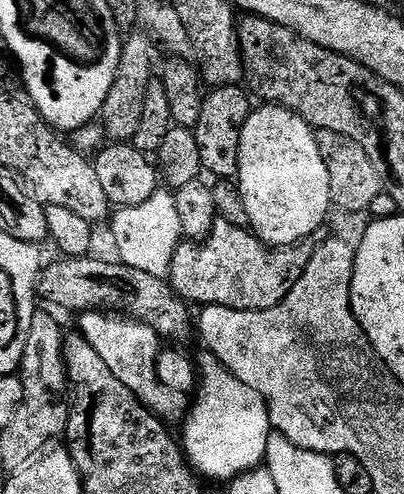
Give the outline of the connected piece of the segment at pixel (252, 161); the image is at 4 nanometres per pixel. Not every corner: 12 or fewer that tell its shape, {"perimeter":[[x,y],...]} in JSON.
{"perimeter":[[283,106],[252,109],[238,191],[265,246],[327,224],[316,131]]}

